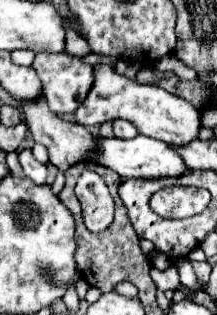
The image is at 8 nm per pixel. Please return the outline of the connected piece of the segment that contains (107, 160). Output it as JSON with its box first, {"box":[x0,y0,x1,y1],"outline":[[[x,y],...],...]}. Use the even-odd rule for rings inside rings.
{"box":[96,134,188,180],"outline":[[[138,134],[132,140],[120,140],[120,138],[98,138],[98,150],[96,158],[102,166],[112,168],[116,174],[120,174],[122,180],[128,178],[144,178],[144,180],[156,180],[156,178],[178,178],[188,172],[188,166],[184,164],[182,156],[178,156],[170,146],[166,146],[160,140],[148,138]]]}

